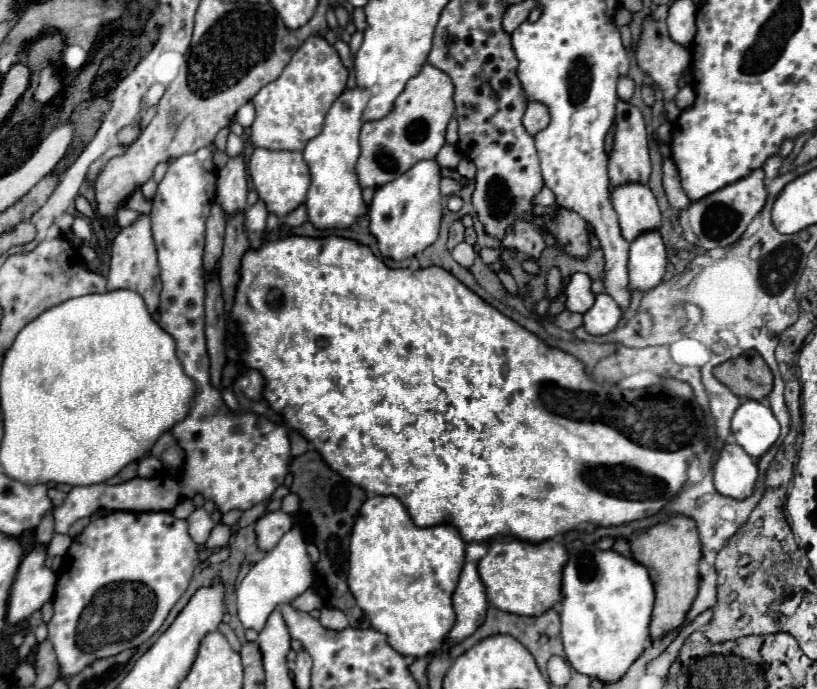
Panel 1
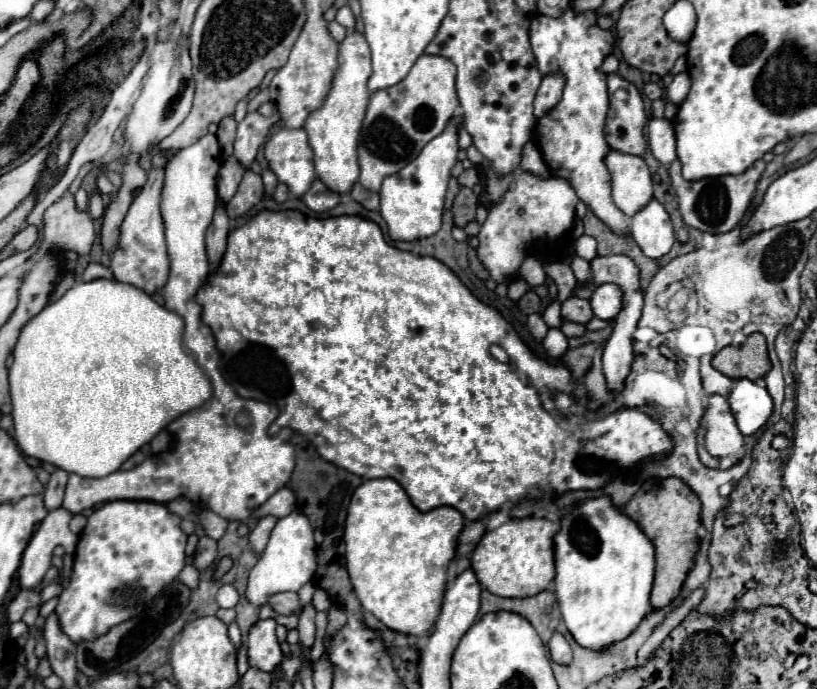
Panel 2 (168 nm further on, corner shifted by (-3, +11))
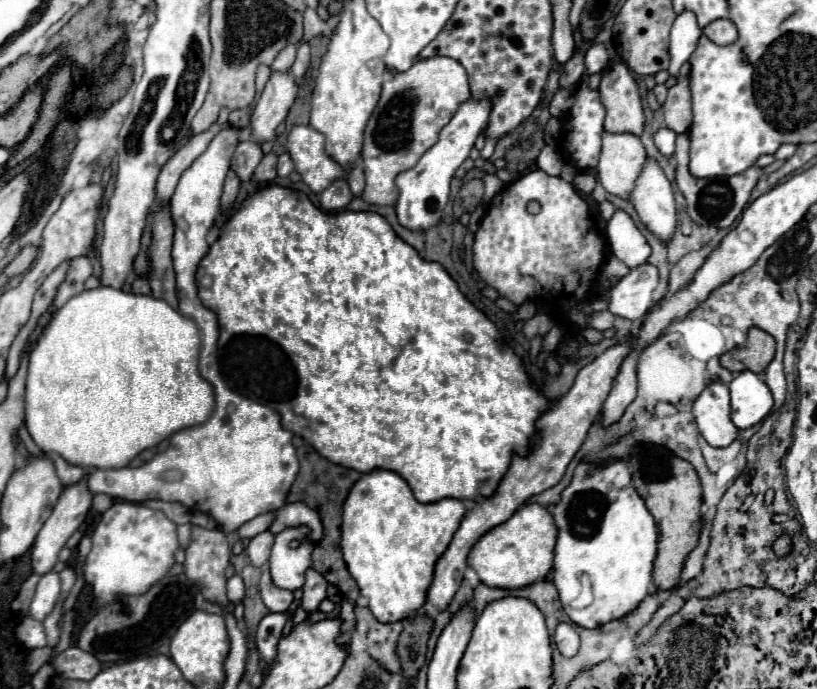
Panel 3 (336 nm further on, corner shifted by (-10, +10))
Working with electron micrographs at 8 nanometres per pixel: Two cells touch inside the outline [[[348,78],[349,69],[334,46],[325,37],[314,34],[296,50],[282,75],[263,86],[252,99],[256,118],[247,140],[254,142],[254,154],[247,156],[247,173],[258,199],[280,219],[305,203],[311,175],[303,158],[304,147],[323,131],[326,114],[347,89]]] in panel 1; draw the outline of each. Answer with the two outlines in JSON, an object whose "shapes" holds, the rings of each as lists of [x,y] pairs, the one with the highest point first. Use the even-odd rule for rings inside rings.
{"shapes":[[[[319,34],[309,36],[293,54],[282,75],[263,86],[252,99],[256,118],[248,142],[269,150],[304,151],[308,141],[323,131],[326,114],[347,89],[348,78],[349,69],[334,46]]],[[[252,148],[254,154],[247,156],[247,173],[253,183],[258,199],[266,203],[268,212],[280,219],[305,203],[311,183],[310,169],[303,158],[303,151],[269,150]]]]}

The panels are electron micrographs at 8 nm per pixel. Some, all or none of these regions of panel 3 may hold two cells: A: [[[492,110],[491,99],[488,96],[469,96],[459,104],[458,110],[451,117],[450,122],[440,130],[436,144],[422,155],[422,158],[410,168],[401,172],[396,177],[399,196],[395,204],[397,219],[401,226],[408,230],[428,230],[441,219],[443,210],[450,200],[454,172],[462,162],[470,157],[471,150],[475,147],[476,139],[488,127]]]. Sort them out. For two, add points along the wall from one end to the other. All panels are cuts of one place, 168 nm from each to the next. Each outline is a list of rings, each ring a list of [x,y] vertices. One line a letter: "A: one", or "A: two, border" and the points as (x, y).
A: one

